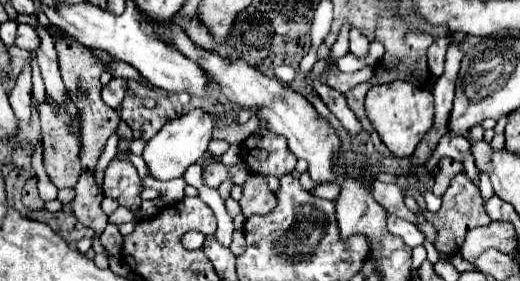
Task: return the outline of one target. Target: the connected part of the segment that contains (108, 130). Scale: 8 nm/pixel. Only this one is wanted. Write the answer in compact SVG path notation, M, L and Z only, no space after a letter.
M58 37L56 39L56 51L58 51L58 61L60 61L60 73L62 73L62 79L64 79L64 85L66 89L70 91L72 99L76 101L78 109L80 109L80 127L82 127L82 169L92 173L94 171L94 165L98 163L98 157L100 153L104 151L106 147L106 141L112 133L116 133L116 127L120 123L120 117L118 113L104 105L102 97L100 97L100 75L104 71L102 63L80 43L68 39L68 37Z

